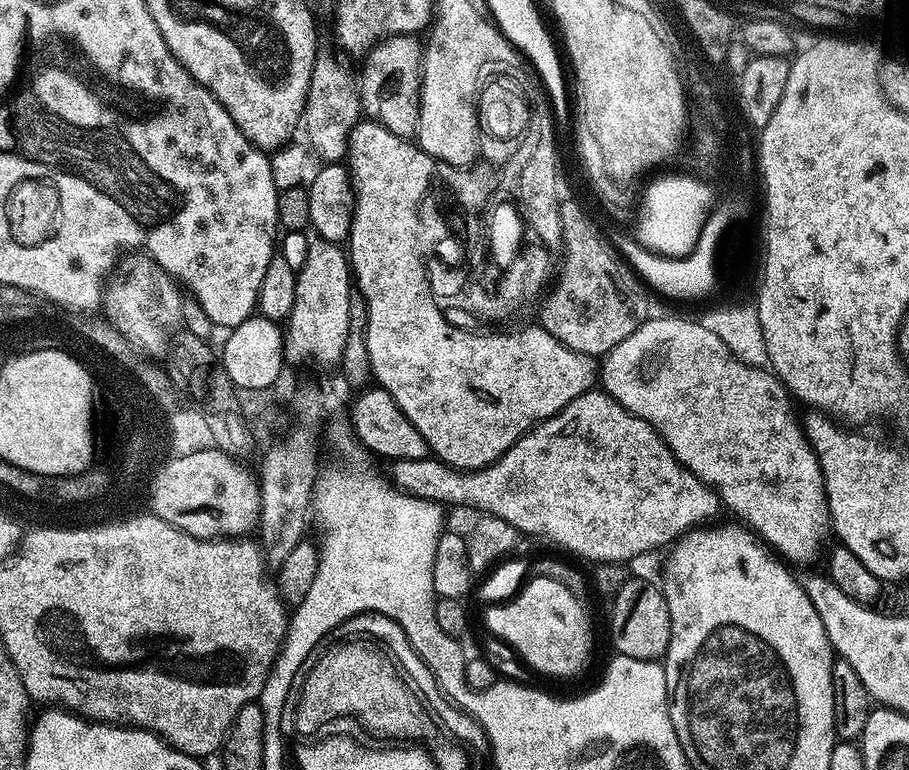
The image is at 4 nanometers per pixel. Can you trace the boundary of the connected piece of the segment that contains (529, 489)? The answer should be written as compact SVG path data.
M589 390L583 392L578 398L571 400L564 409L556 416L551 416L548 420L541 420L539 424L530 432L525 432L519 442L510 446L506 454L499 460L494 461L488 468L480 468L477 472L462 472L449 467L441 460L429 458L427 460L394 460L391 461L392 478L390 484L399 489L405 496L413 496L418 500L429 500L441 506L448 504L469 504L472 508L481 508L481 513L490 516L501 516L510 526L516 528L517 533L529 532L532 536L545 536L548 540L553 540L560 548L565 548L568 552L573 552L576 556L581 556L584 560L591 562L632 562L635 556L640 556L643 552L652 552L655 548L660 548L663 544L672 546L677 543L685 534L707 525L707 520L711 518L718 507L718 497L703 484L689 468L676 461L676 456L666 446L666 442L660 437L660 433L651 428L645 420L630 414L617 400L613 400L607 392L603 390Z

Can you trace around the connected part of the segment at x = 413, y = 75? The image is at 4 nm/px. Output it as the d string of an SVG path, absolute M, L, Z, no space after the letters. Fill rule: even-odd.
M415 35L391 36L367 53L364 70L360 76L358 75L358 91L363 115L386 126L390 134L412 138L418 130L421 55L422 44Z

